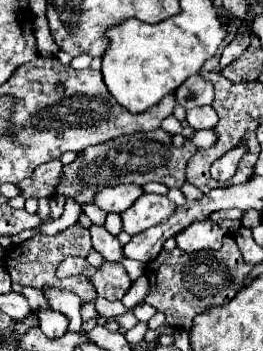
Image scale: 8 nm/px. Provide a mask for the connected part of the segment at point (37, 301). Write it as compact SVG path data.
M22 287L20 293L28 299L28 305L32 307L32 311L44 311L44 309L48 309L48 301L46 301L46 297L42 295L40 289L34 289L34 287Z

